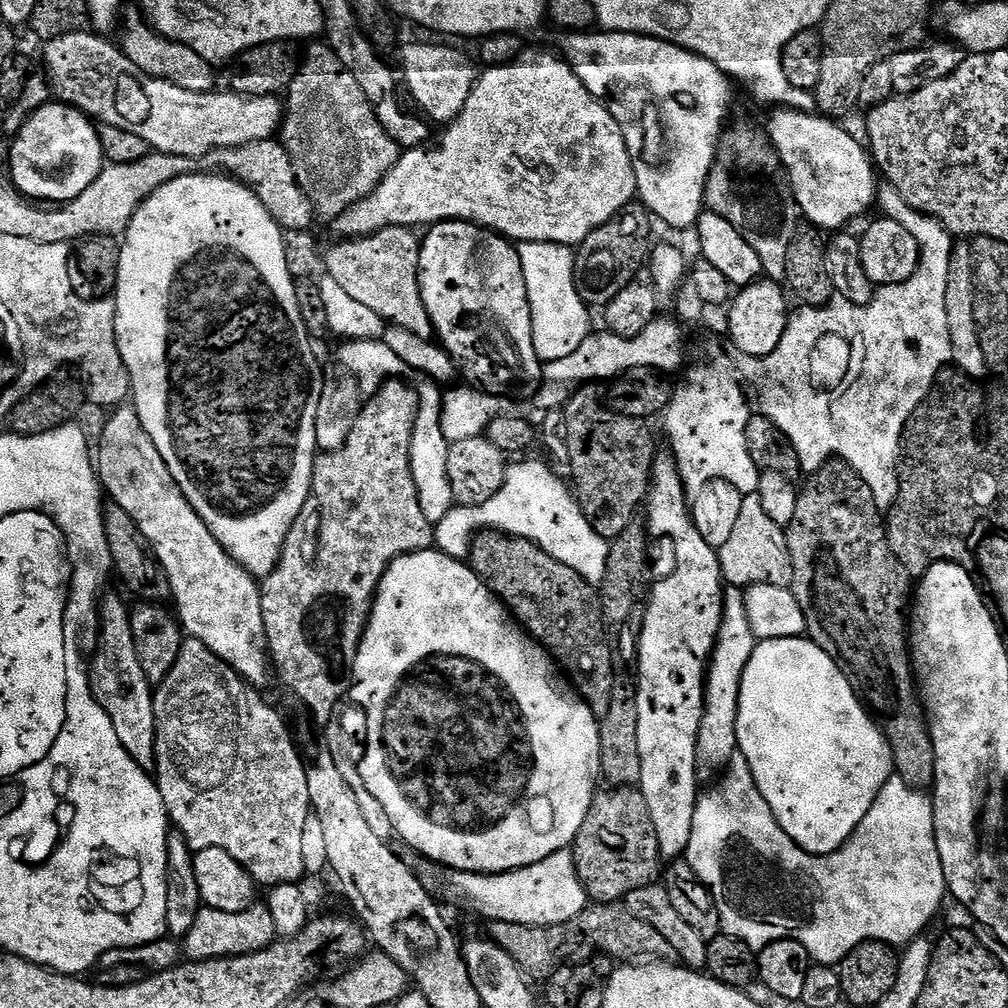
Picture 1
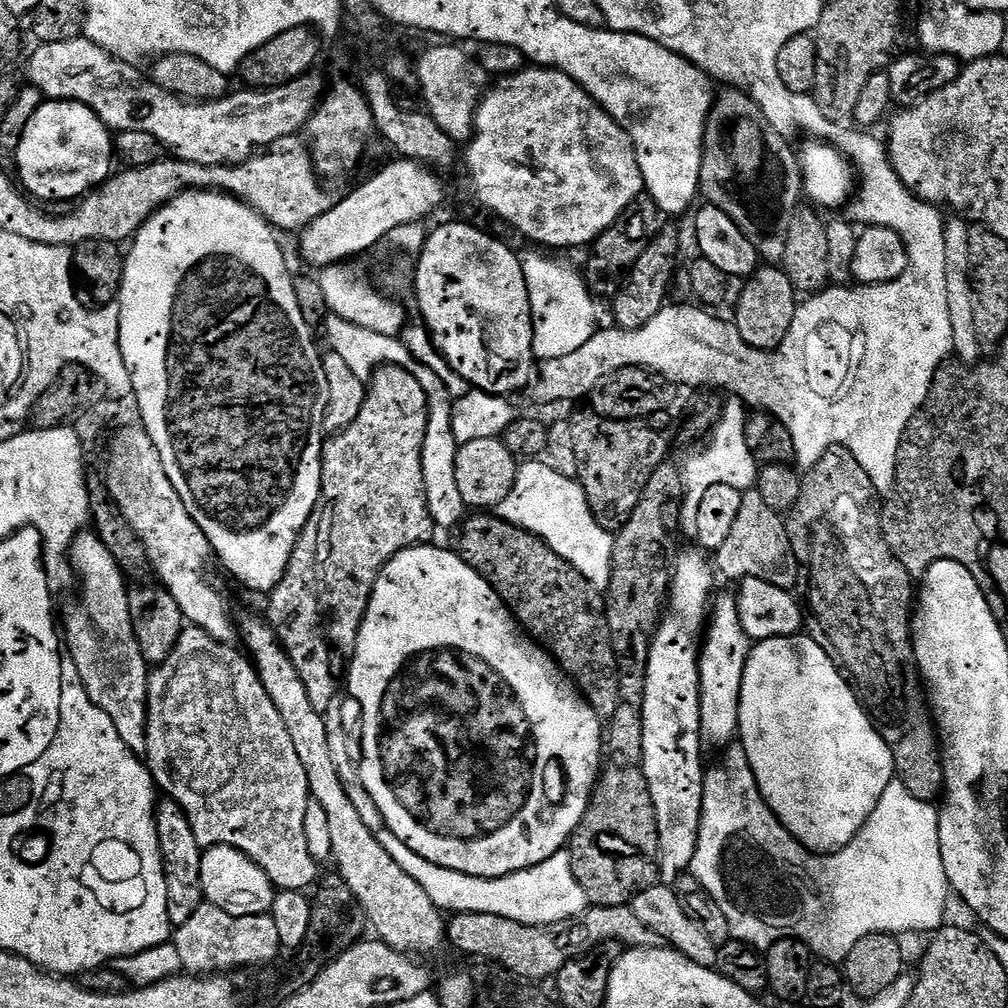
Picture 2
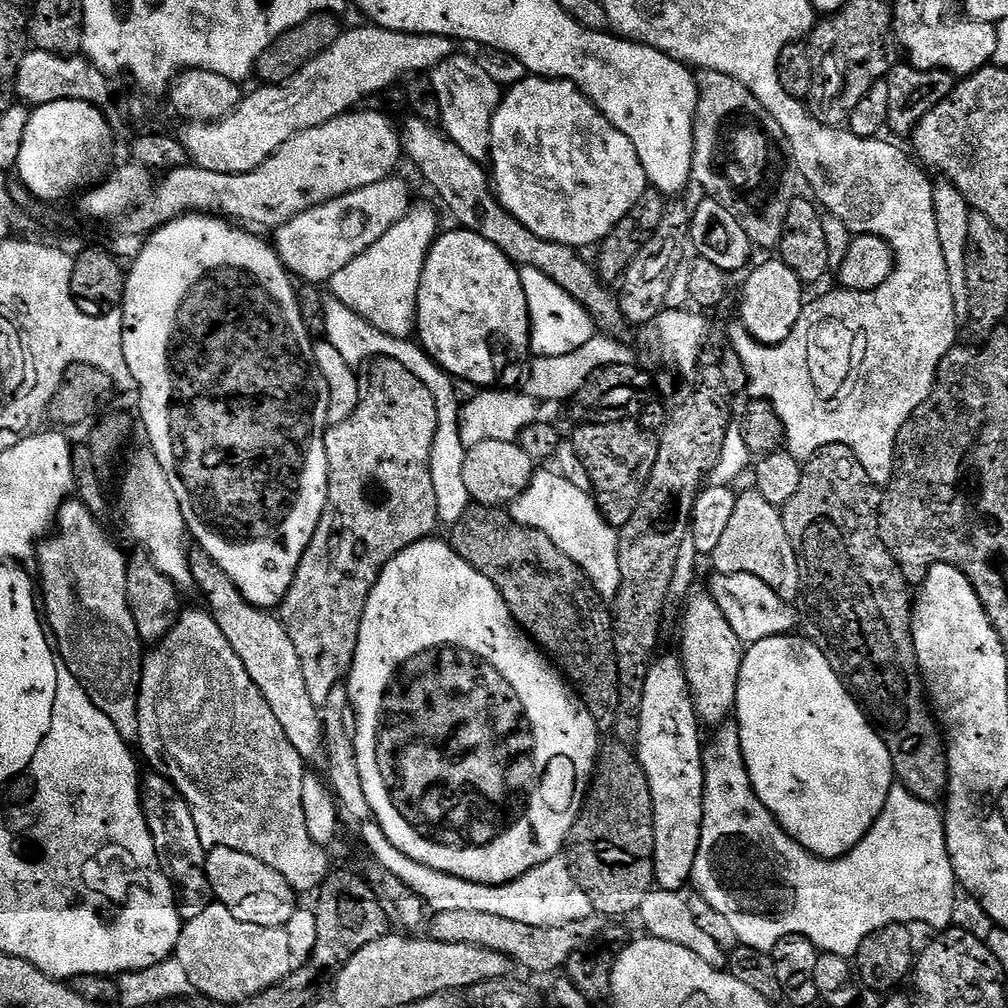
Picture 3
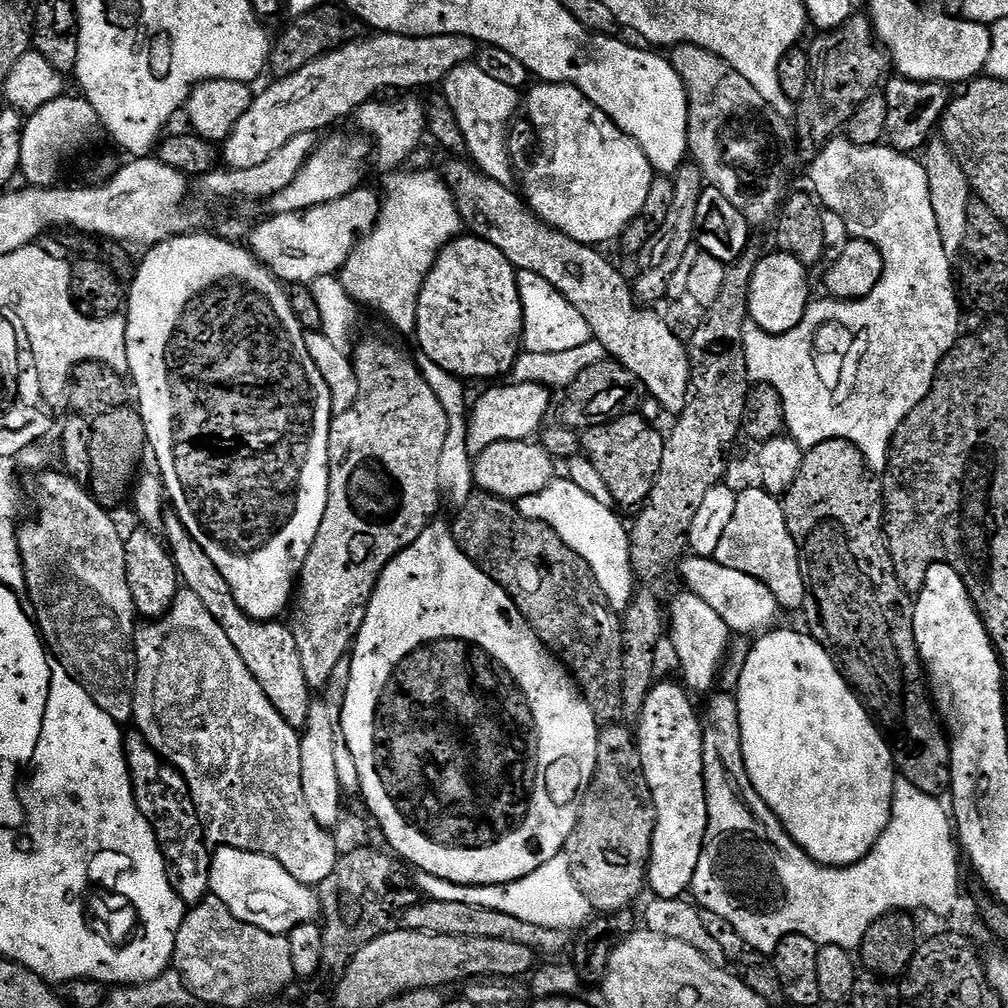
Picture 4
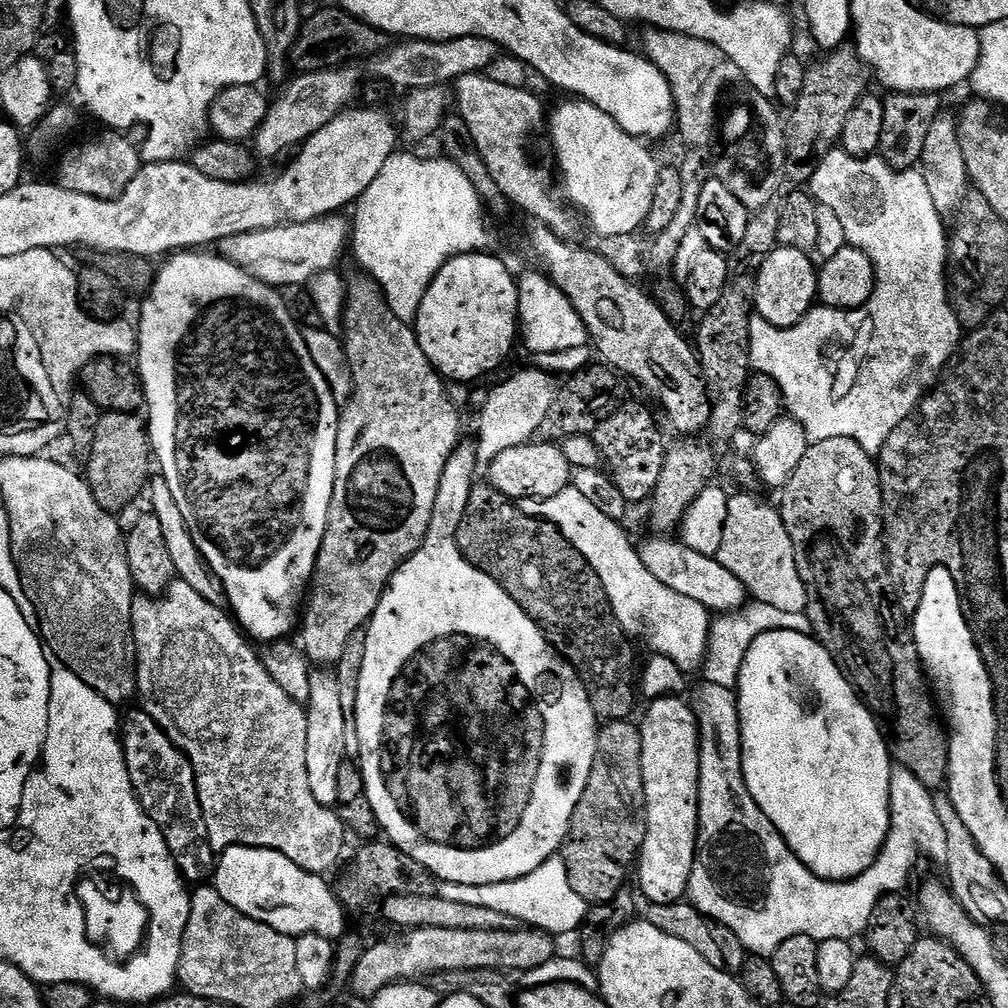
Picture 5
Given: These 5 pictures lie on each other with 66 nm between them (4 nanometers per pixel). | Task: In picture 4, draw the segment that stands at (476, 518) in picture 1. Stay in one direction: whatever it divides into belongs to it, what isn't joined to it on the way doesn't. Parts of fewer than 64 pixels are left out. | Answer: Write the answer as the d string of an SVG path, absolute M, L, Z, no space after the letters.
M567 478L553 479L538 494L518 501L518 507L526 518L546 522L546 526L550 526L554 534L574 550L574 554L587 562L613 612L622 614L628 609L638 588L638 577L632 571L629 529L615 516L612 508L602 506L602 502L590 498L590 494L584 493Z

